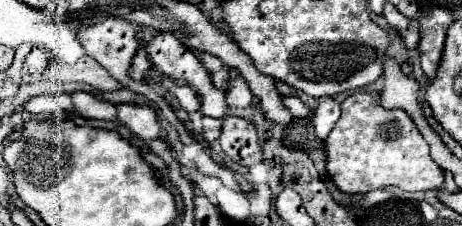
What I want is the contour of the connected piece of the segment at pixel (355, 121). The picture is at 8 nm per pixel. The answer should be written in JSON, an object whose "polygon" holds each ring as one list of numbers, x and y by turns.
{"polygon":[[354,92,342,102,342,116,336,122,334,130,326,138,326,170,332,178,332,182,348,194,364,194,376,188,386,186,398,186,400,190,416,192,416,190,436,190,444,182,444,172,440,166,430,158,426,140,416,130,412,120,406,120,408,116,402,114,402,110,386,110,378,104,380,96,376,92]]}

